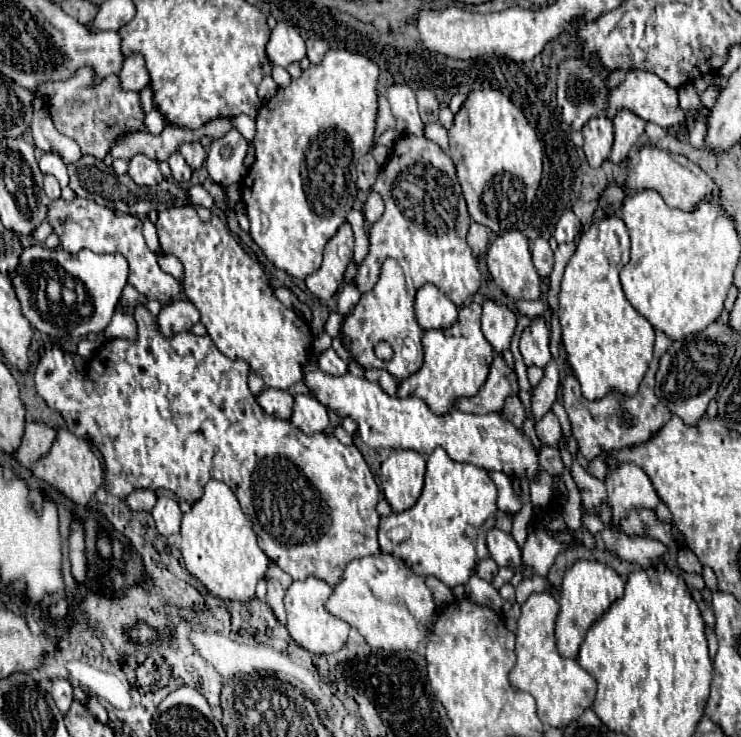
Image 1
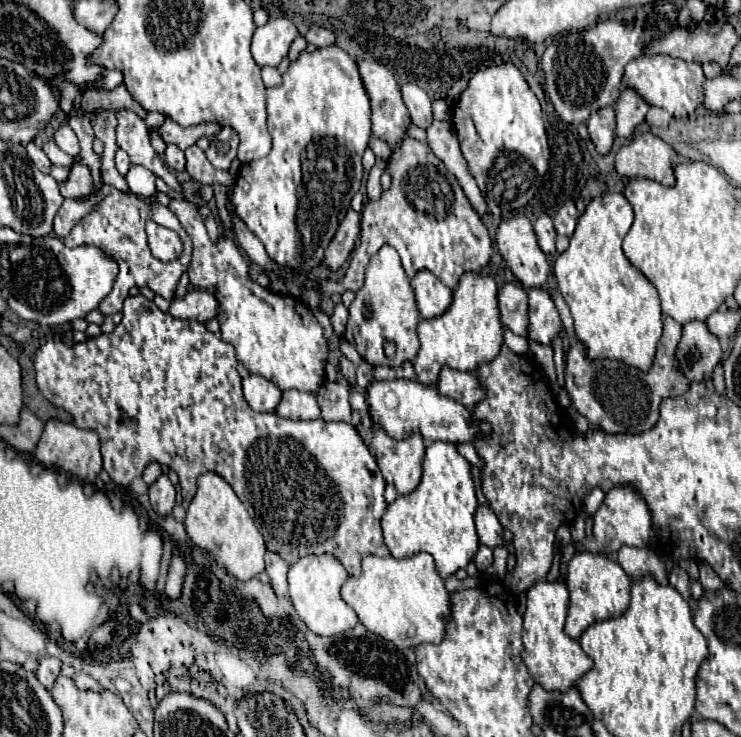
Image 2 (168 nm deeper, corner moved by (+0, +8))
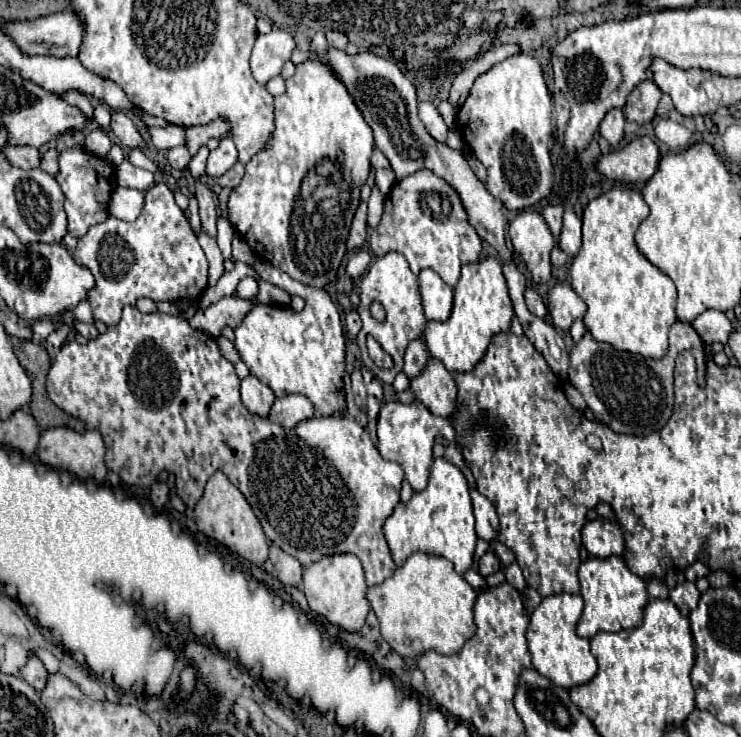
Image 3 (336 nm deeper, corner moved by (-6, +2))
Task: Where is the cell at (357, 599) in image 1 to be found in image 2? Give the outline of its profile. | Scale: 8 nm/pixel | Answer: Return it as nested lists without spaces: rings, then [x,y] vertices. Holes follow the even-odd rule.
[[[418,553],[412,557],[374,557],[368,555],[362,561],[362,575],[350,577],[344,587],[342,587],[342,599],[354,607],[358,619],[364,623],[364,627],[394,643],[398,649],[408,649],[408,647],[418,647],[420,643],[440,643],[446,635],[446,623],[452,617],[452,593],[446,589],[444,579],[438,575],[434,559],[430,553]]]

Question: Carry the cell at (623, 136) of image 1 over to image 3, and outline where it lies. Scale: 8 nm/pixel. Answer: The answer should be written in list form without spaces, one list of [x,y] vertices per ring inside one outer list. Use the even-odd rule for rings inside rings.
[[[642,81],[630,95],[624,105],[624,117],[630,123],[648,123],[654,119],[662,91],[652,81]]]

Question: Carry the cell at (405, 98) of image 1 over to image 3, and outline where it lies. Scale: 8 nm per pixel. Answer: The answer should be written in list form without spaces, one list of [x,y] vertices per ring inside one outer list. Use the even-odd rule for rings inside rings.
[[[420,101],[418,103],[418,113],[420,113],[420,119],[426,127],[426,131],[440,143],[446,141],[446,133],[448,133],[448,127],[442,119],[442,115],[438,113],[436,105],[432,101]]]

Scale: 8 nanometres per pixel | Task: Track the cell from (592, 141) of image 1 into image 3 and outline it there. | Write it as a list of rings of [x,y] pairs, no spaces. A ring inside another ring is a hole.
[[[612,109],[600,123],[600,135],[610,143],[610,147],[618,147],[624,133],[624,115],[622,109]]]

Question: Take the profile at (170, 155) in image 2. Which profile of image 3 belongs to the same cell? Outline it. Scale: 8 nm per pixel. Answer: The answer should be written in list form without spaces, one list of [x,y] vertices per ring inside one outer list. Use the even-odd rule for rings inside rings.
[[[174,147],[174,149],[168,151],[168,163],[170,163],[174,169],[178,169],[178,171],[182,171],[182,169],[188,167],[190,157],[192,157],[192,155],[188,153],[186,147]]]

